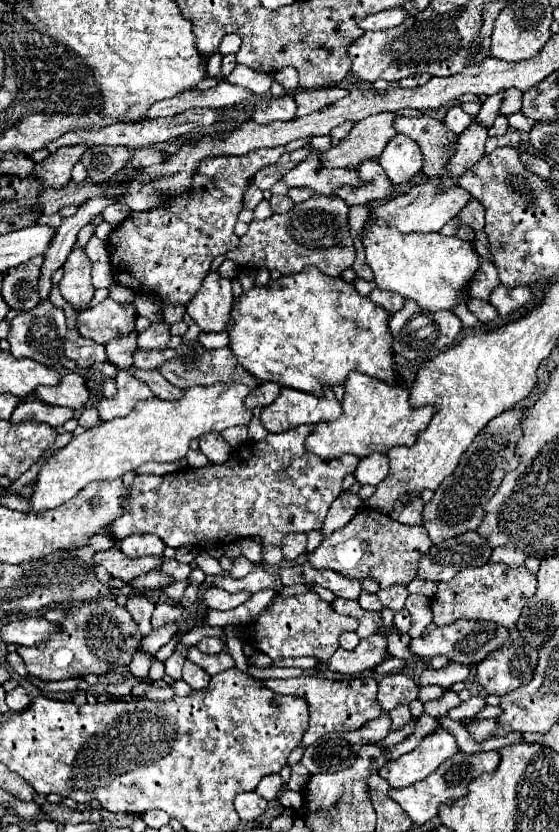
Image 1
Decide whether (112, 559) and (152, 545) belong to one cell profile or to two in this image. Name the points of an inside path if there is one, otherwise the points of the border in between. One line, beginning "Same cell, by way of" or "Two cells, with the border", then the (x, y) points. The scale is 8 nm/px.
Two cells, with the border (117, 547), (120, 548), (120, 550), (122, 550), (122, 552), (126, 554), (126, 556), (129, 556), (130, 558), (141, 558), (142, 556), (163, 557)

